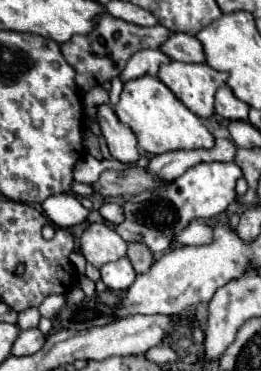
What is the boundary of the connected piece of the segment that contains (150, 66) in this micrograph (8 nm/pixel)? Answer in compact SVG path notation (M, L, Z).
M142 49L132 55L126 69L120 73L120 81L126 83L130 79L138 79L144 75L156 75L162 63L168 63L168 55L164 55L160 49Z

